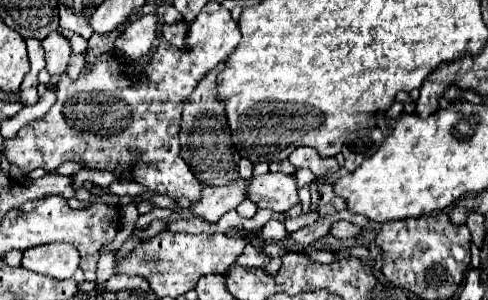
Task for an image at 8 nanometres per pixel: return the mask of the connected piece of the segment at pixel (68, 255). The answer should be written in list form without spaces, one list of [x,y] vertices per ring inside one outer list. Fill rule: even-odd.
[[[71,244],[35,246],[23,252],[21,266],[43,276],[67,280],[67,278],[73,278],[79,266],[79,252]]]

